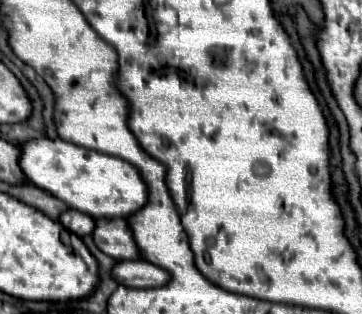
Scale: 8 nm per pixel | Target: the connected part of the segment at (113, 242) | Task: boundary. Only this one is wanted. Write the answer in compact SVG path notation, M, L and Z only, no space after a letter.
M124 218L96 220L92 238L104 254L108 254L116 260L142 260L140 250L132 236L132 228L130 228L128 220L124 220Z

